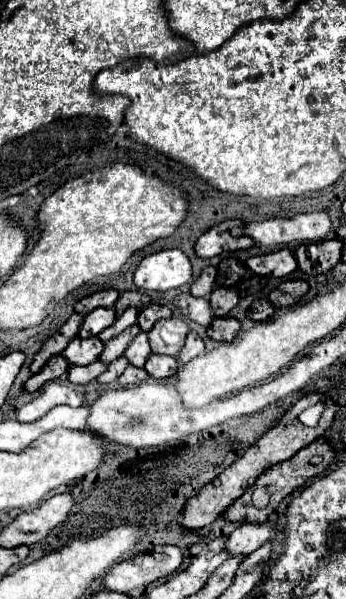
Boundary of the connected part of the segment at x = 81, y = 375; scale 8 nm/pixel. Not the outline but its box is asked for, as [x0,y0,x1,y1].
[68,359,108,385]

